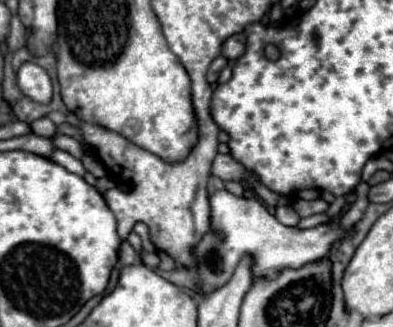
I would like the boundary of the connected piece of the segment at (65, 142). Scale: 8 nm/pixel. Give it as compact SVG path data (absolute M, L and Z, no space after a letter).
M53 136L53 144L55 144L55 148L61 148L61 150L73 154L77 160L81 160L85 156L85 150L81 150L81 154L79 154L79 146L81 144L75 138L65 138L65 136L57 138L57 136Z

